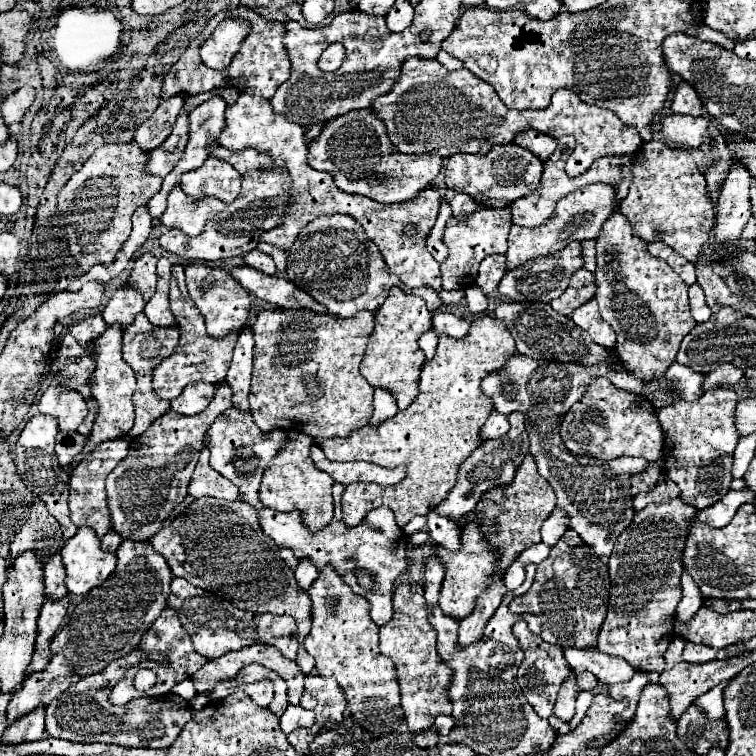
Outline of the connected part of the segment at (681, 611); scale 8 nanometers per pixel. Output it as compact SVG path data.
M686 572L682 574L682 592L684 592L684 596L678 604L676 616L680 620L688 620L702 606L702 596L698 594L698 586L694 586L694 580Z

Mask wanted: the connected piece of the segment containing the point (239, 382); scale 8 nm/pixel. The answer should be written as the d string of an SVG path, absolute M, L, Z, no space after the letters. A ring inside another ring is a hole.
M246 328L238 334L234 358L226 374L226 382L234 392L232 402L242 412L250 412L248 390L250 390L250 374L252 374L252 350L254 350L254 338L250 328Z

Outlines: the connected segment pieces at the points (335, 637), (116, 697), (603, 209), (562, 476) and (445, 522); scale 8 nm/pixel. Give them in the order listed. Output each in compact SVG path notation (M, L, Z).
M326 564L308 590L312 600L312 630L304 640L320 676L334 676L344 688L350 712L374 736L394 732L402 718L396 668L378 650L378 626L370 618L370 602L352 592L332 564Z
M140 664L132 666L132 668L126 672L126 676L124 676L122 680L118 680L118 684L110 690L110 696L108 696L108 698L110 698L112 704L124 706L128 700L142 696L142 694L134 688L134 684L132 684L132 678L134 678L134 674L136 674L140 668L144 668L144 666L140 666Z
M590 184L586 188L578 188L564 196L556 206L556 216L550 218L550 222L538 226L538 228L524 228L524 226L512 226L508 236L508 252L506 252L506 268L512 270L520 266L526 260L534 260L538 256L552 254L554 250L562 250L562 246L570 244L572 240L590 240L598 238L604 222L618 210L618 198L616 190L610 184Z
M512 354L506 358L502 368L492 370L482 378L482 392L492 398L498 412L524 412L526 430L530 434L530 454L538 464L540 476L544 476L554 488L556 506L566 510L570 528L576 530L588 546L596 548L598 558L606 564L618 536L636 514L632 508L630 484L632 476L646 468L646 460L622 456L606 462L590 456L574 456L562 446L560 424L564 414L586 394L590 382L600 376L608 378L618 388L630 392L642 390L642 382L636 380L636 376L624 374L624 370L614 370L612 362L604 362L602 366L578 366Z
M434 510L428 514L428 532L430 532L430 538L432 542L436 544L442 544L442 546L448 546L450 548L458 548L458 524L450 518L442 518L438 514L434 514Z

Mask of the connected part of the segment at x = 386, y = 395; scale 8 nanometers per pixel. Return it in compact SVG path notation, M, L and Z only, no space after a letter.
M374 388L374 416L370 424L380 424L382 420L388 420L398 412L396 398L390 390L386 388Z

